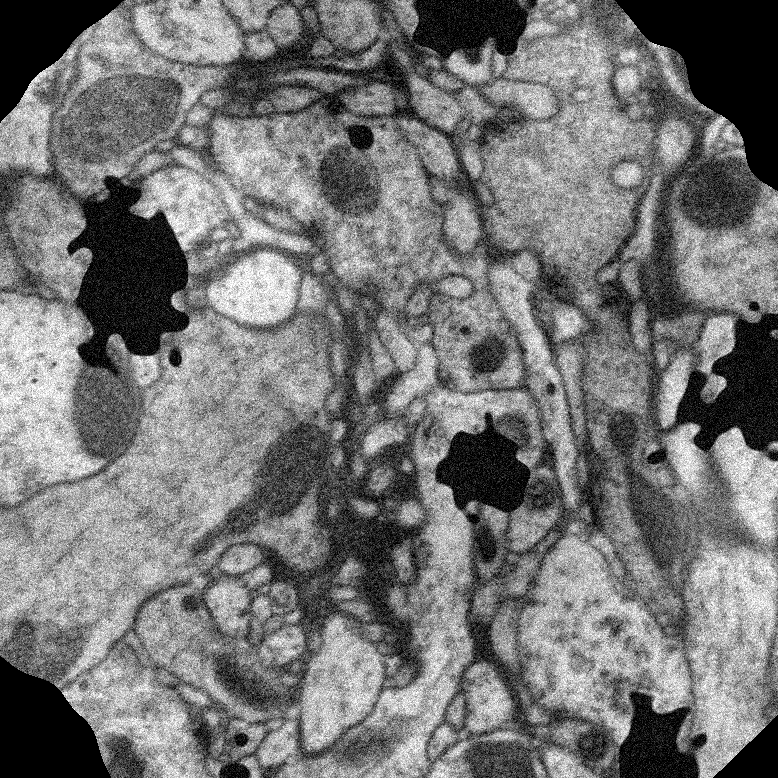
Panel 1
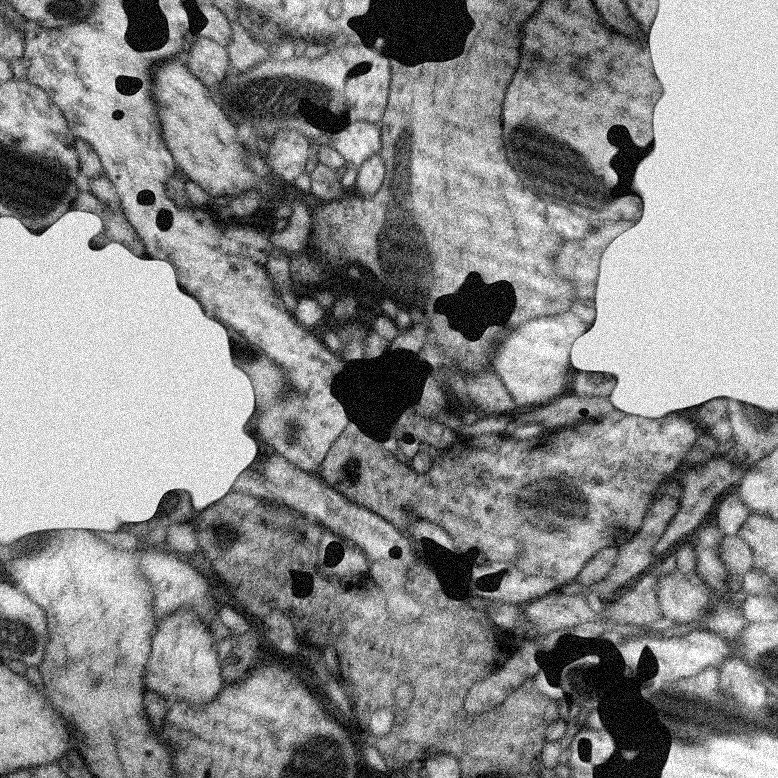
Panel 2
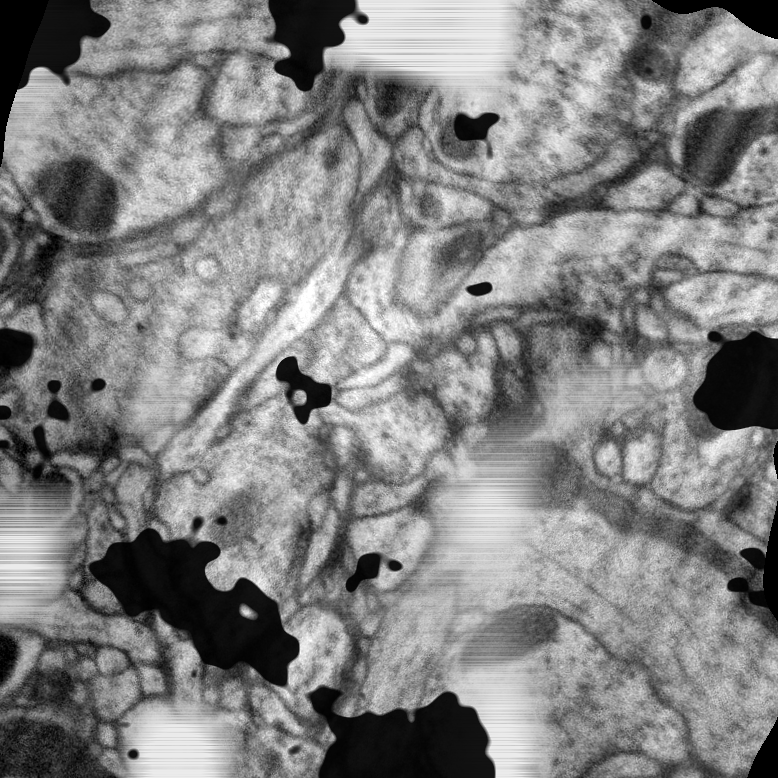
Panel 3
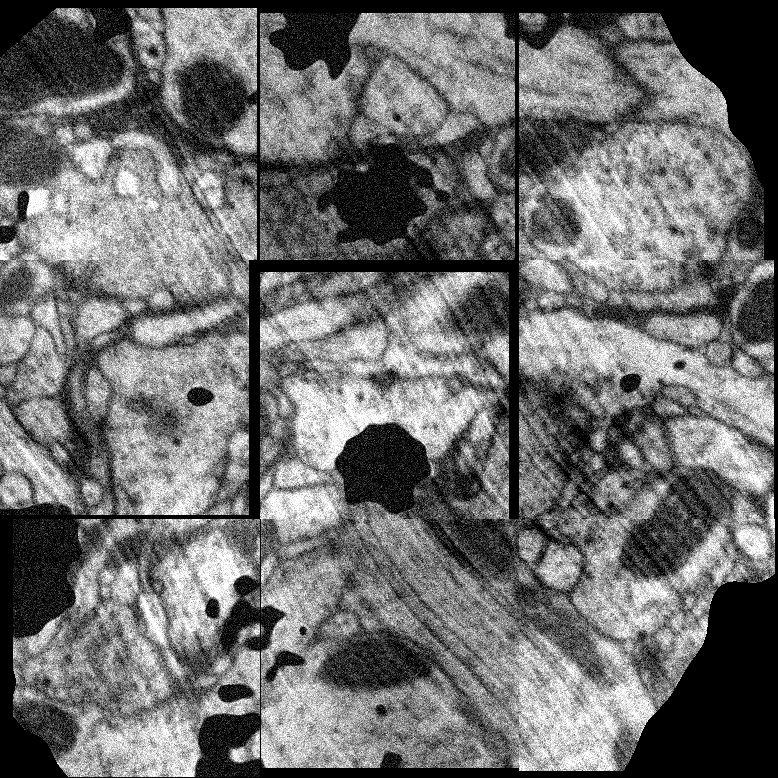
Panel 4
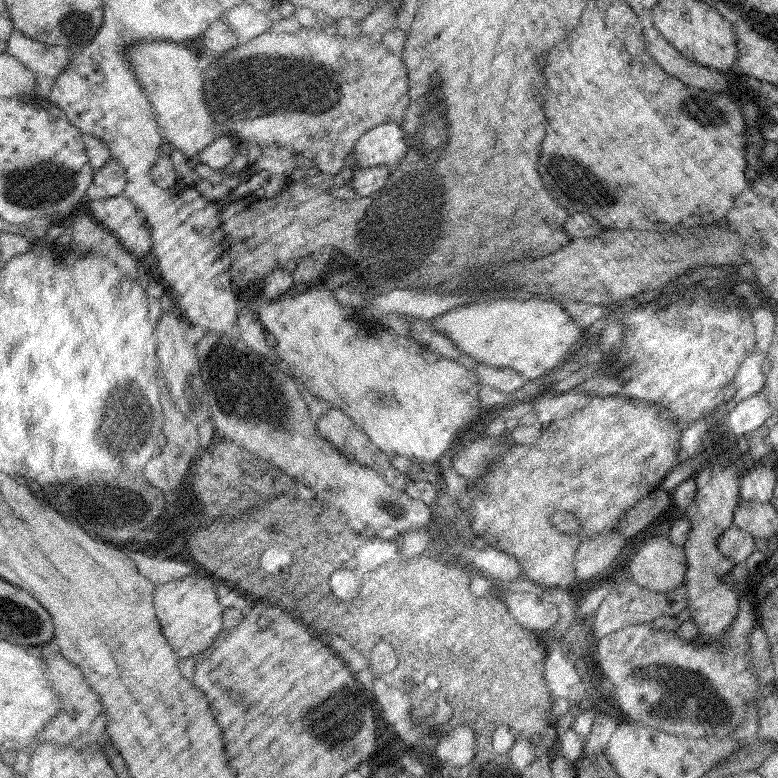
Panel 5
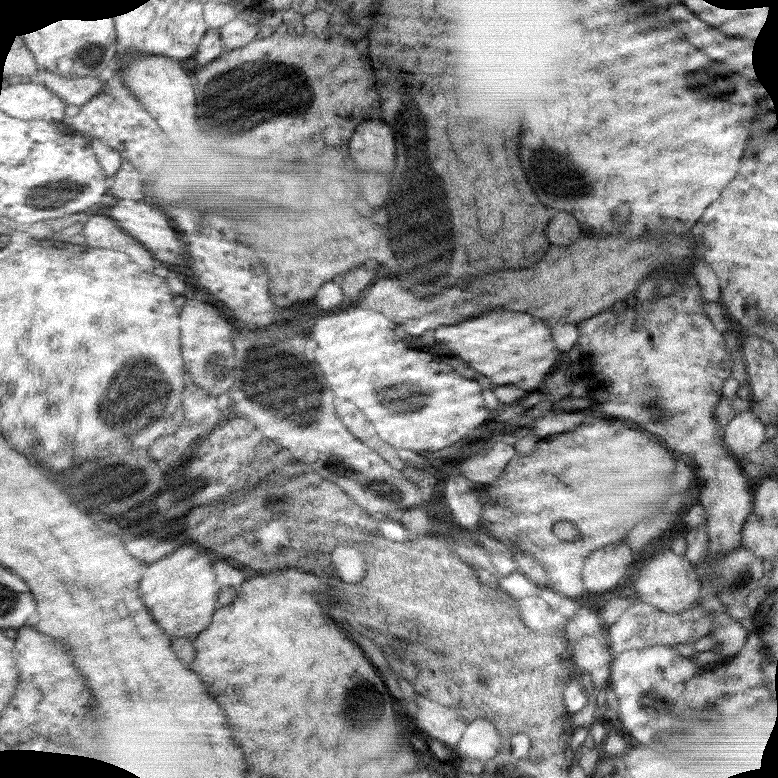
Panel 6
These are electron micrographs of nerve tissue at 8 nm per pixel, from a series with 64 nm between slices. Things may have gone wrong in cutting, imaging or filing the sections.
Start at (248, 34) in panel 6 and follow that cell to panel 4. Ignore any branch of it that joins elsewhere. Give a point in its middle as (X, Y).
(754, 542)

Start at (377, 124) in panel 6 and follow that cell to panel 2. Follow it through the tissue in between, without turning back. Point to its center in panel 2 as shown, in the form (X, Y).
(355, 142)

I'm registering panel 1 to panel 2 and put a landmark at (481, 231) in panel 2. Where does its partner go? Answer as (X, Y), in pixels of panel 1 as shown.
(207, 424)

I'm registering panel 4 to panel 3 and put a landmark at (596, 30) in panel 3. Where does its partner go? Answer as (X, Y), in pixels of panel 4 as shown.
(718, 187)

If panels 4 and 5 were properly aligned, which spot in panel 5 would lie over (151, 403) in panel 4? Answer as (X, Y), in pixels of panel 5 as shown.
(561, 518)

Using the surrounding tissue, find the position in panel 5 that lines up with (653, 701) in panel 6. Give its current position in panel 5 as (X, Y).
(642, 674)

